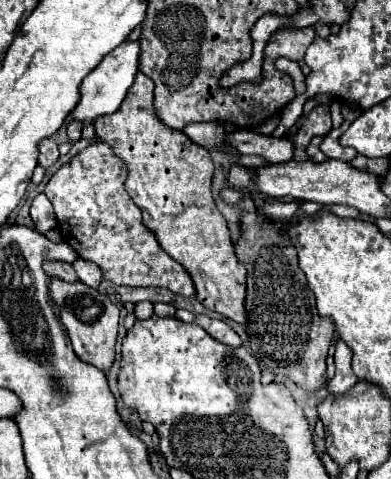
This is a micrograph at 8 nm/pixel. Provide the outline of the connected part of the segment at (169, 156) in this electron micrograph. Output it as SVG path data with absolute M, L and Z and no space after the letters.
M141 71L121 107L111 115L99 117L93 125L97 137L125 159L129 169L125 181L127 193L145 213L143 223L159 245L191 275L197 299L207 309L245 325L247 269L237 261L227 221L215 209L211 193L213 161L209 151L193 143L183 131L169 129L155 117L153 81Z

